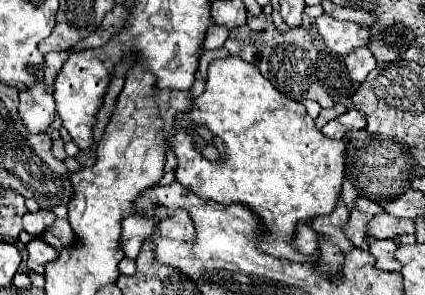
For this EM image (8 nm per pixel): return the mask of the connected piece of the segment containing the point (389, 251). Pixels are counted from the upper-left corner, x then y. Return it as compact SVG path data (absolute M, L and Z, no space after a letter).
M368 237L368 247L374 257L374 263L380 271L400 271L400 263L394 259L396 243L392 239L372 239Z

